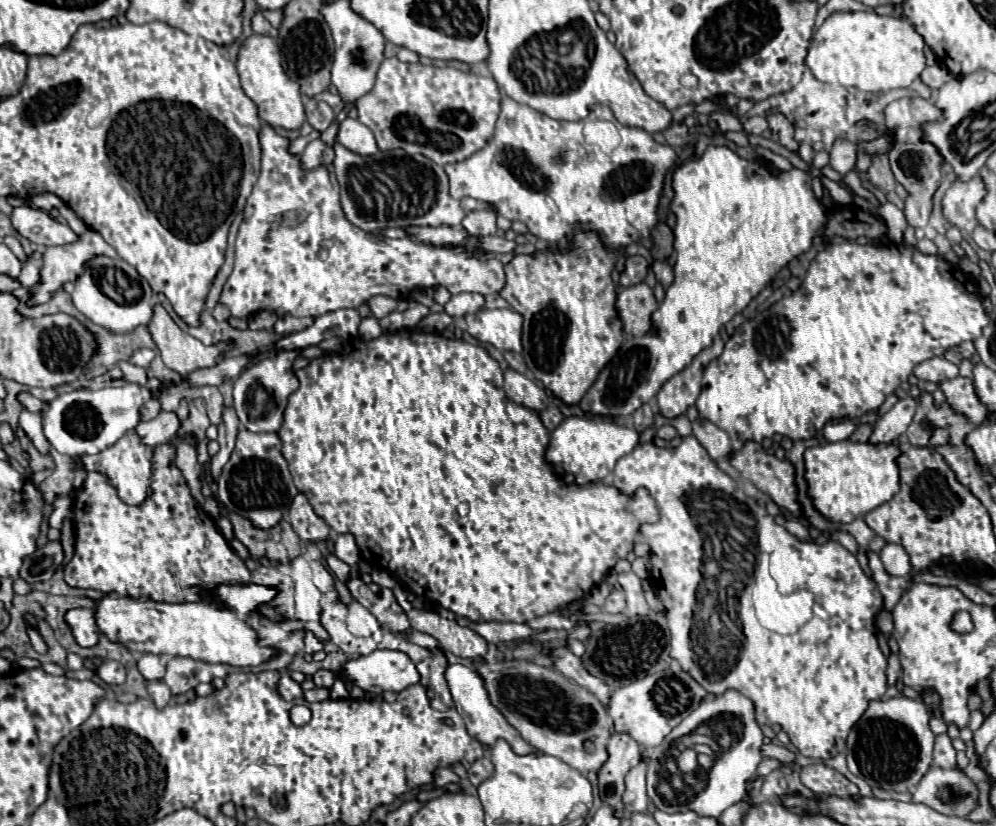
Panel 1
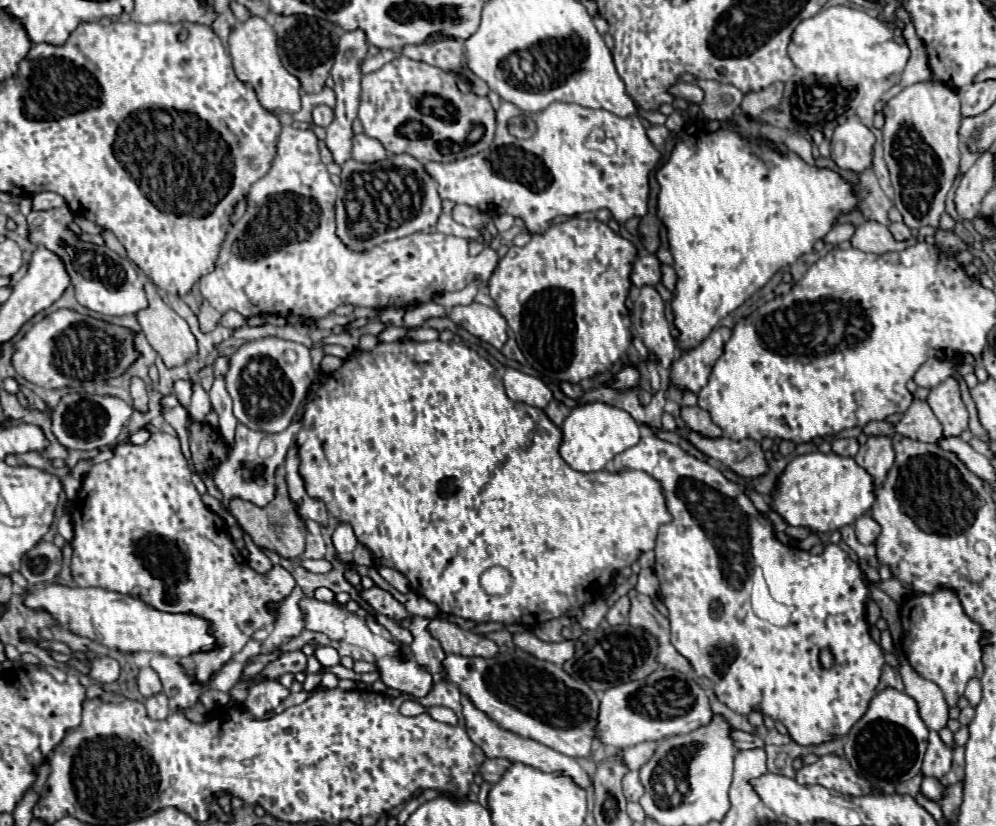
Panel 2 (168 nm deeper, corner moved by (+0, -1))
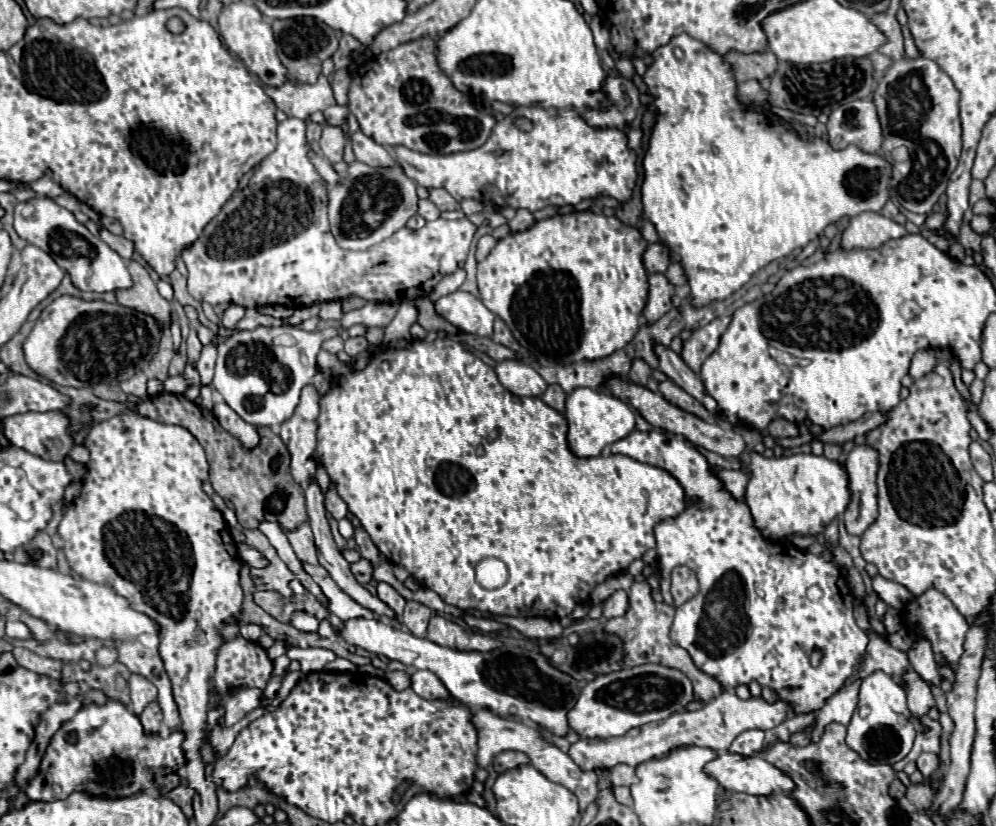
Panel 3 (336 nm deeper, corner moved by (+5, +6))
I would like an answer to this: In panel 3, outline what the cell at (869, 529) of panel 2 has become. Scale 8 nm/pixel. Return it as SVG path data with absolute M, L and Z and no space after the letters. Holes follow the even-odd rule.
M866 444L854 446L846 458L846 474L850 478L850 506L844 512L848 534L862 536L862 532L876 520L876 472L878 454Z

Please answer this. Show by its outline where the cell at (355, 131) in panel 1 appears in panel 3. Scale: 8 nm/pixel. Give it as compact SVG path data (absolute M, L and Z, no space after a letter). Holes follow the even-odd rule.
M360 130L354 132L350 136L350 140L352 140L352 148L354 148L358 162L364 162L368 166L394 166L396 164L396 160L386 152L386 148L376 144L364 132L360 132Z

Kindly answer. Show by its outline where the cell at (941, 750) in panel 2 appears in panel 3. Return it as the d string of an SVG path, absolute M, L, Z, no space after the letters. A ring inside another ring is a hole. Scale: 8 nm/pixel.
M920 754L916 764L918 764L918 770L924 774L924 778L930 778L938 770L940 760L936 754Z

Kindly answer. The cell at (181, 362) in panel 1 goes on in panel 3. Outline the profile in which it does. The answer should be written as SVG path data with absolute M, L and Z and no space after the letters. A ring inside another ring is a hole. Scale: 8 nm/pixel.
M134 260L128 262L128 270L130 270L134 286L130 286L130 290L116 290L118 304L134 308L144 314L152 314L164 328L168 328L170 302L158 294L156 282L150 278L148 270Z

